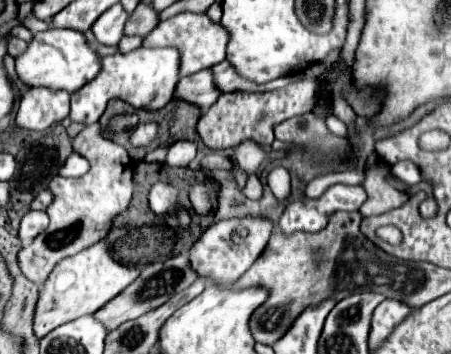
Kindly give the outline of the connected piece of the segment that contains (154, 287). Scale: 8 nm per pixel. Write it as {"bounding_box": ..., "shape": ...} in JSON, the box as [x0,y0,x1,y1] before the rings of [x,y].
{"bounding_box":[94,255,196,331],"shape":[[[176,255],[172,259],[166,259],[162,263],[152,263],[146,269],[142,269],[140,277],[128,285],[120,295],[116,295],[108,305],[104,305],[100,311],[94,313],[94,317],[98,321],[102,321],[106,325],[108,331],[120,327],[122,323],[130,321],[130,319],[138,319],[140,315],[164,305],[172,295],[184,291],[186,287],[192,285],[192,281],[196,281],[196,271],[190,265],[190,259],[186,255]]]}

